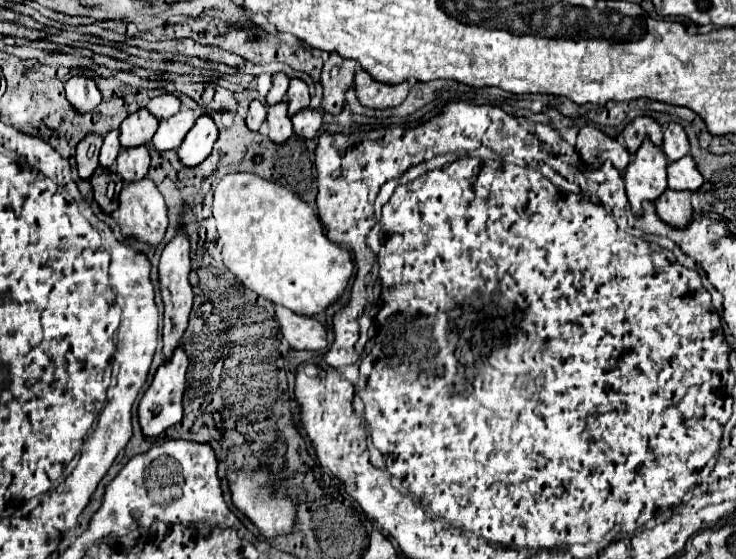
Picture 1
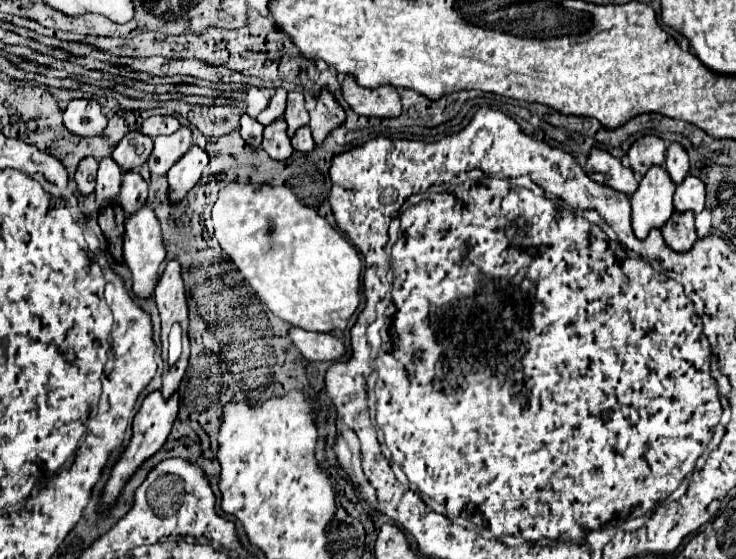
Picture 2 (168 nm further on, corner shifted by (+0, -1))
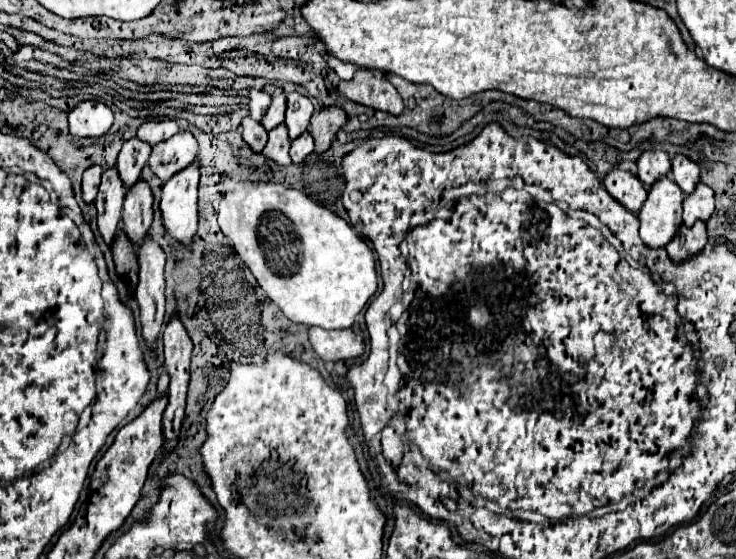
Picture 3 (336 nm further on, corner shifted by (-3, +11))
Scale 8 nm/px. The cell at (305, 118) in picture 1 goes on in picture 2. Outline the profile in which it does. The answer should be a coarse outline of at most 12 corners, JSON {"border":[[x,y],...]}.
{"border":[[307,126],[293,136],[291,146],[309,154],[315,148]]}

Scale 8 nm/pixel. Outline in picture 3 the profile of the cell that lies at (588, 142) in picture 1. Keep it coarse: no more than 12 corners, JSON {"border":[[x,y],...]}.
{"border":[[612,168],[604,188],[632,212],[646,188],[628,170]]}

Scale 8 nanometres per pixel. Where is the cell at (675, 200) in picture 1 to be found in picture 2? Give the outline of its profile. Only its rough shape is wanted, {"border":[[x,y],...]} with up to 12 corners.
{"border":[[675,212],[661,230],[671,250],[685,252],[697,240],[693,212]]}

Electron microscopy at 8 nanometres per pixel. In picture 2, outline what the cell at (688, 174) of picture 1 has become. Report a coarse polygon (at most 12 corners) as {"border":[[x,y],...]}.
{"border":[[687,176],[675,190],[675,210],[699,214],[705,184]]}

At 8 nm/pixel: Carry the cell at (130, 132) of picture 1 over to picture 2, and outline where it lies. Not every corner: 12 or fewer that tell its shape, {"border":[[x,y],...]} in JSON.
{"border":[[129,132],[111,158],[123,172],[149,160],[153,140]]}

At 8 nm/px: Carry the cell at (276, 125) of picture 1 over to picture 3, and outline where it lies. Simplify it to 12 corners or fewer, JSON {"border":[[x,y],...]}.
{"border":[[286,124],[268,132],[264,156],[288,166],[290,136]]}

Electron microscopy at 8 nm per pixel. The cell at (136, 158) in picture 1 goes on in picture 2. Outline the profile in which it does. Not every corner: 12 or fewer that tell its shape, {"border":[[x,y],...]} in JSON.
{"border":[[123,174],[119,204],[125,218],[147,204],[147,182]]}

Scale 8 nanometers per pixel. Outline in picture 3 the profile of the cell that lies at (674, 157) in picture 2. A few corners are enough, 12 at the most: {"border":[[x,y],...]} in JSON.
{"border":[[684,154],[672,158],[672,178],[690,194],[700,180],[698,164]]}

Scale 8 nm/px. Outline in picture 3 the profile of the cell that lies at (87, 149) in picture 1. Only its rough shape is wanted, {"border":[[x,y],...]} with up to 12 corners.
{"border":[[100,166],[86,168],[82,176],[84,202],[94,202],[100,186]]}

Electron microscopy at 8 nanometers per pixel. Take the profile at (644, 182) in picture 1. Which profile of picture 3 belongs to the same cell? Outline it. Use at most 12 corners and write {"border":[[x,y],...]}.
{"border":[[670,176],[650,186],[640,238],[660,248],[682,224],[684,192]]}

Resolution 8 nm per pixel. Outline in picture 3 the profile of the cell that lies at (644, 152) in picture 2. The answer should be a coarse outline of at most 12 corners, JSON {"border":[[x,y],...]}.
{"border":[[644,150],[636,160],[638,178],[648,188],[668,174],[670,156]]}

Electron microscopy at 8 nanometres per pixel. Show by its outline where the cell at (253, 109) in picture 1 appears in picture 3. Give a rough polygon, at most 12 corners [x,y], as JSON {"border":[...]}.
{"border":[[242,120],[242,136],[254,152],[262,152],[268,132],[258,120]]}

